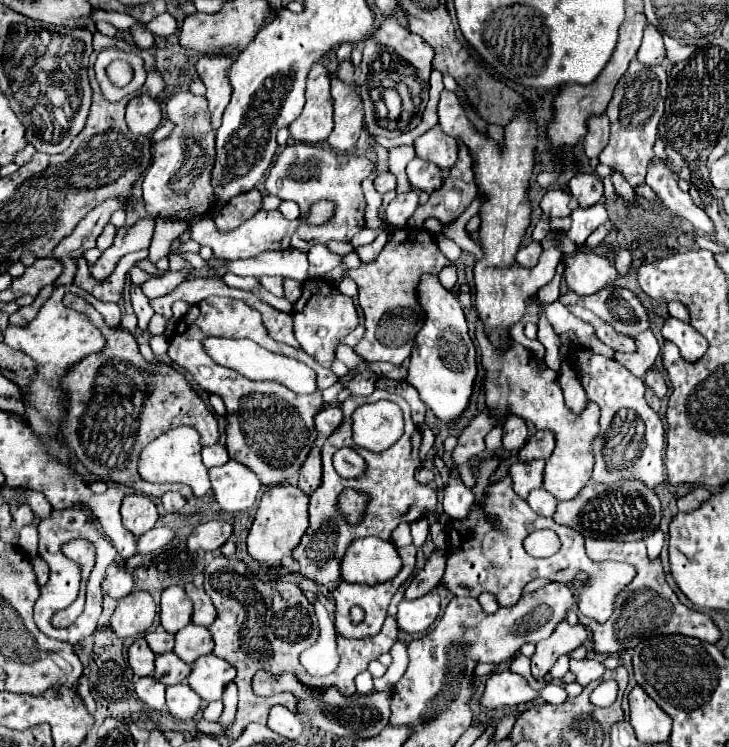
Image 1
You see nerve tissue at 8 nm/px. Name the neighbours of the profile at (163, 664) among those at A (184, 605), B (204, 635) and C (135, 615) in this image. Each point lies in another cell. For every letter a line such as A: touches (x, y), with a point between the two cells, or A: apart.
A: apart
B: touches (180, 658)
C: apart

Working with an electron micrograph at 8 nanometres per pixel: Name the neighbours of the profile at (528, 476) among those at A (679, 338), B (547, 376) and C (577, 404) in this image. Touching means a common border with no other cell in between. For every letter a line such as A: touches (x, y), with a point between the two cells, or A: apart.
A: apart
B: touches (542, 473)
C: apart

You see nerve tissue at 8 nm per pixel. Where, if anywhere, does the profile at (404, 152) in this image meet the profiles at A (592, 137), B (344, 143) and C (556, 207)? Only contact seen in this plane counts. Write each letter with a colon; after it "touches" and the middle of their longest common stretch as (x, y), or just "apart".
A: apart
B: apart
C: apart

